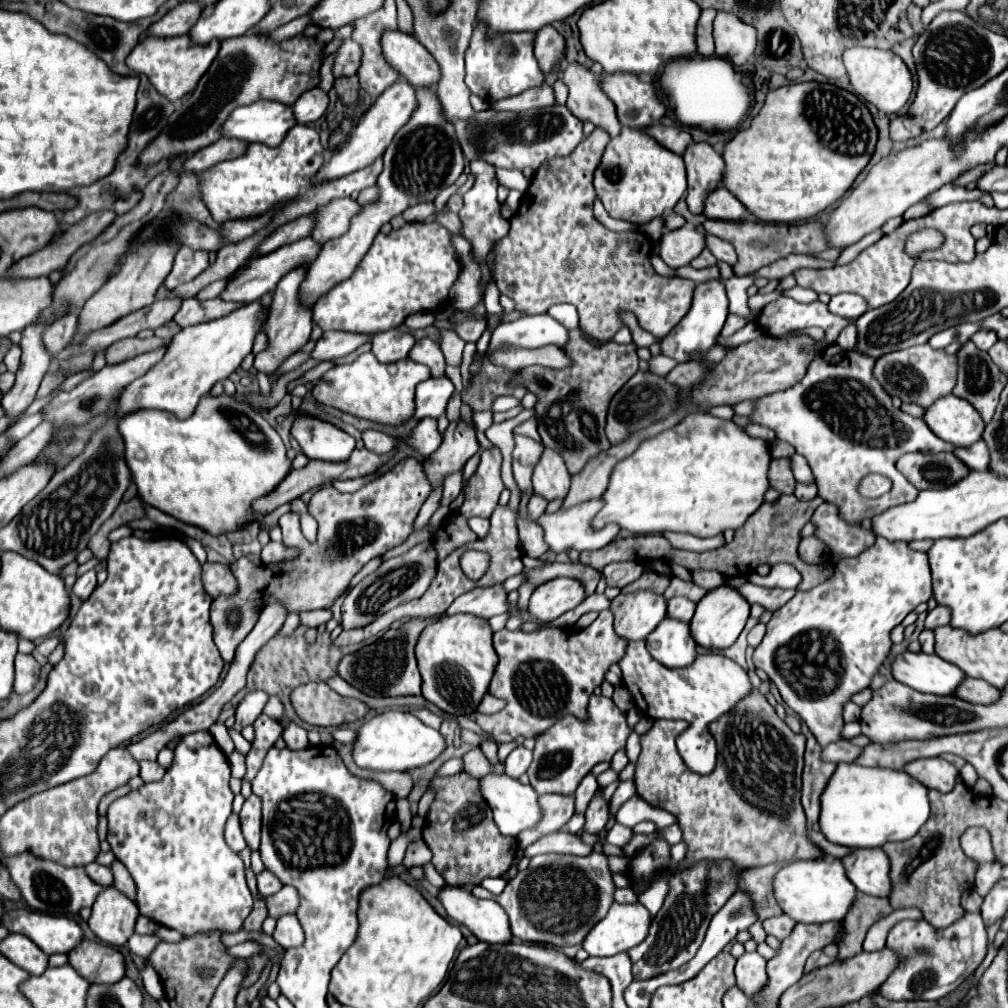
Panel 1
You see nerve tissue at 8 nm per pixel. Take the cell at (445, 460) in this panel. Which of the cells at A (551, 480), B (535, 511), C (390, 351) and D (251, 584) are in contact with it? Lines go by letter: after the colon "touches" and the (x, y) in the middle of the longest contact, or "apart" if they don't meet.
A: apart
B: apart
C: apart
D: touches (426, 475)

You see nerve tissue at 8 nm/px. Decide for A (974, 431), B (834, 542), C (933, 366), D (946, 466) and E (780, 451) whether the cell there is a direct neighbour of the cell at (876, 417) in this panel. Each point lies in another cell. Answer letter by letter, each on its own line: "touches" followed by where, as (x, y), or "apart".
A: touches (943, 439)
B: touches (840, 515)
C: touches (879, 380)
D: touches (927, 452)
E: touches (788, 443)

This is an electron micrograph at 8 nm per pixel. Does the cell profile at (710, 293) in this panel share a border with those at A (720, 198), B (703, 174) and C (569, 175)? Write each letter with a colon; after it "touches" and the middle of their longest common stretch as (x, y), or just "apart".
A: apart
B: apart
C: touches (684, 315)

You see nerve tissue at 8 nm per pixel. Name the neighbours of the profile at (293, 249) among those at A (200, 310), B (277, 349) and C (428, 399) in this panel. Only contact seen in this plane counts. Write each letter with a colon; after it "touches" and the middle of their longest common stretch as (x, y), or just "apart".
A: touches (231, 300)
B: touches (285, 275)
C: apart

